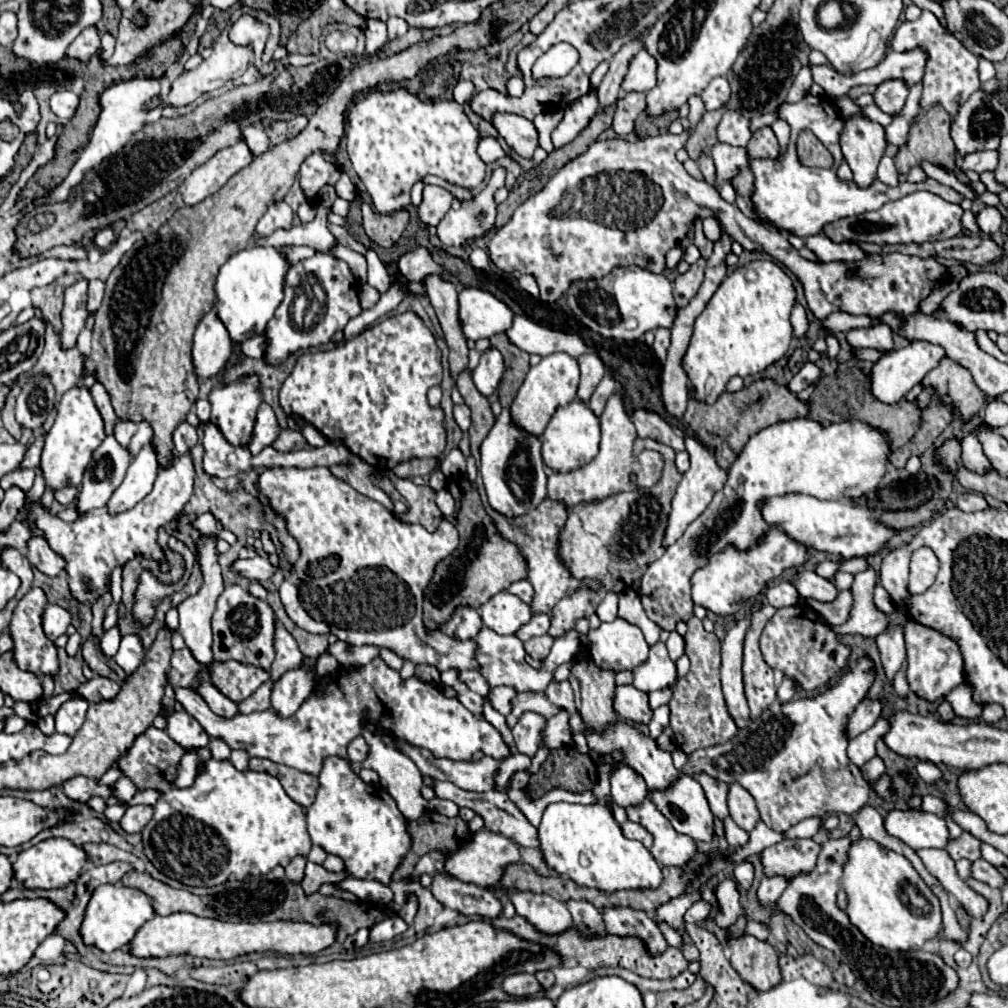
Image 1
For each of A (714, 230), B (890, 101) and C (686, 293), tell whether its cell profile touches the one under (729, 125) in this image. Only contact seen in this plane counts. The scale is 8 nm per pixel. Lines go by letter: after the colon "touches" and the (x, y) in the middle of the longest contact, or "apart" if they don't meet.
A: apart
B: apart
C: apart

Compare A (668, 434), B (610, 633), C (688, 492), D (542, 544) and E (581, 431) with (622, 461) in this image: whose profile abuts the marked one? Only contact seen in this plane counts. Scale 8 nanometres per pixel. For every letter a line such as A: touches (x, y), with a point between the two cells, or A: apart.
A: touches (633, 423)
B: apart
C: apart
D: touches (558, 501)
E: touches (591, 460)

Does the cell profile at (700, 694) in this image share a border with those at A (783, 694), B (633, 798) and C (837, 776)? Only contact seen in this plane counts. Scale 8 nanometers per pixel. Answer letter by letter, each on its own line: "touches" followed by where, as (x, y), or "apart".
A: apart
B: apart
C: touches (715, 745)

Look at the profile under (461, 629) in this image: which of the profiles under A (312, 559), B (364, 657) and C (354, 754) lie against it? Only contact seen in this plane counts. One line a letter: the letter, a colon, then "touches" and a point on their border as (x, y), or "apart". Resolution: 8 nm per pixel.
A: touches (453, 637)
B: apart
C: apart

